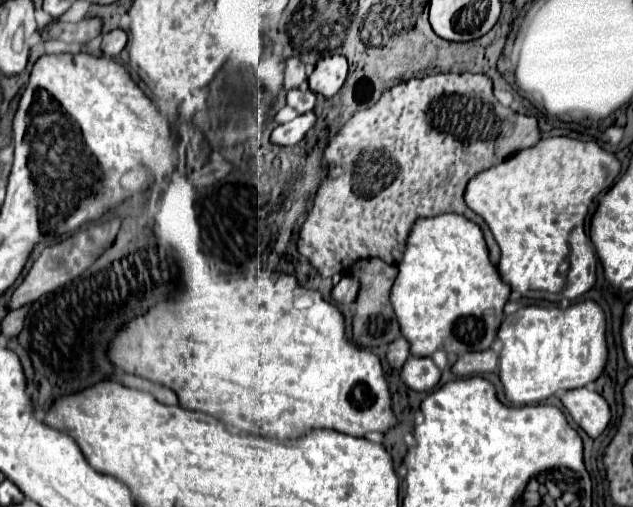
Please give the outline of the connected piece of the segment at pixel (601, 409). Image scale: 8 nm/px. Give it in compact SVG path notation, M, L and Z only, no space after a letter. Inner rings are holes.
M572 389L562 397L564 407L570 411L572 419L590 435L598 437L610 423L612 413L608 401L592 389Z

